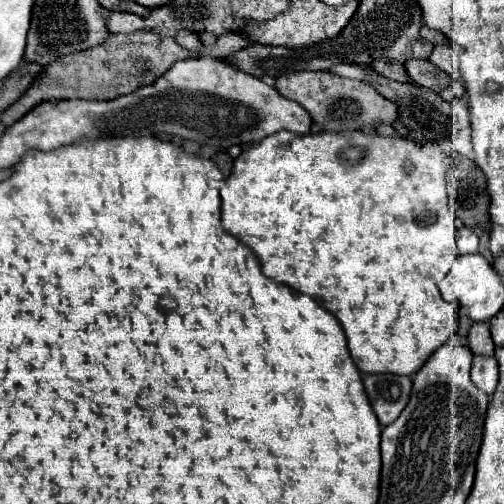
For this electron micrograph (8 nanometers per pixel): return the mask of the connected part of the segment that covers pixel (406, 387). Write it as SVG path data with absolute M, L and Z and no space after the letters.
M368 374L364 376L364 388L380 424L388 426L408 404L412 380L398 374Z

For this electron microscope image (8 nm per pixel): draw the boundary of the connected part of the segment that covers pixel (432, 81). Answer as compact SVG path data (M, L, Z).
M414 58L414 60L408 60L404 66L406 66L408 76L416 84L420 84L424 88L430 88L434 92L442 92L450 84L450 76L446 72L442 72L440 68L436 68L434 64L430 64L428 60Z

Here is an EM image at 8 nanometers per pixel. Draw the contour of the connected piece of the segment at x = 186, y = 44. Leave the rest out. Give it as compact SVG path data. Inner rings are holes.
M188 30L178 32L178 34L176 34L176 42L182 44L182 48L186 48L186 50L196 50L196 48L200 46L198 36L196 36L194 32L188 32Z

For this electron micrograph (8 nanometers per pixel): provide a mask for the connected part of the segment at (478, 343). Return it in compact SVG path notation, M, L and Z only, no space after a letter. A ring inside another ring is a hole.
M474 322L468 332L468 342L470 342L470 350L474 354L482 354L482 356L494 354L494 344L490 338L490 324L488 322Z

